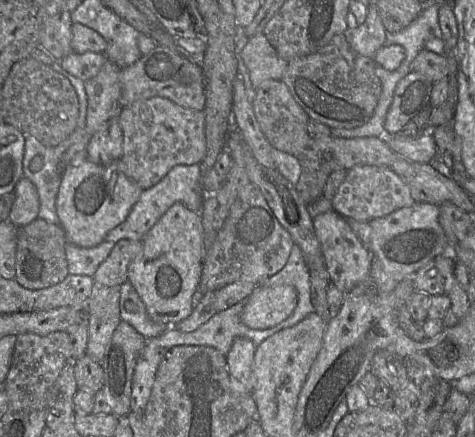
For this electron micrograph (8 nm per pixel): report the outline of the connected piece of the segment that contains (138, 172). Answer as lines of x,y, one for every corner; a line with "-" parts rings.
153,97
123,107
118,121
123,132
123,154
115,161
119,169
142,190
156,185
174,166
201,164
206,155
204,110
185,108
167,98

